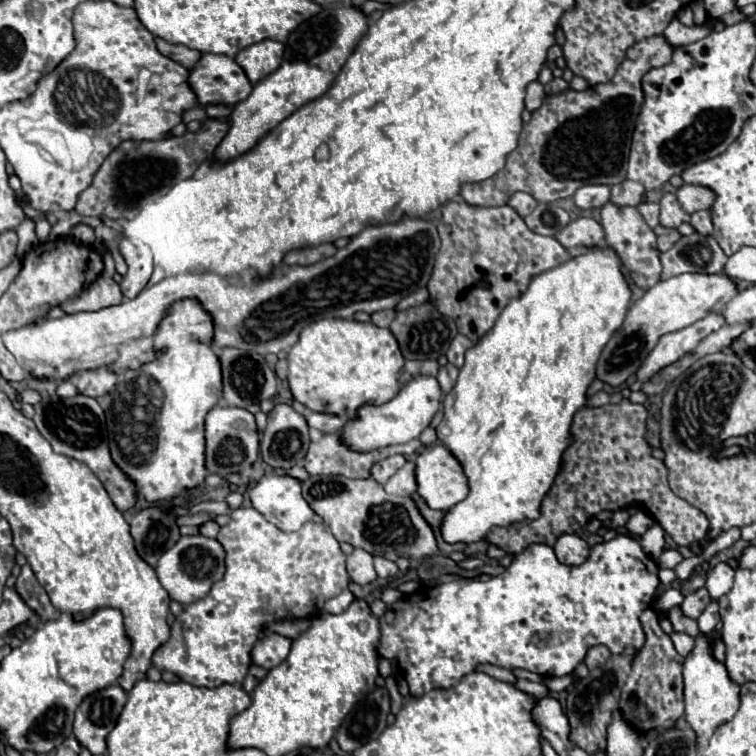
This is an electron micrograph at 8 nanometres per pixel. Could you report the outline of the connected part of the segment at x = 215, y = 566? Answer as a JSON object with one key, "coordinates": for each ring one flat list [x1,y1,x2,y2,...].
{"coordinates":[[188,535,180,537,176,545,172,545,156,563,156,573,162,587,170,593,170,597,182,605,194,603,202,599,210,587,224,577,226,563,224,563,224,547,216,539,208,539,202,535]]}

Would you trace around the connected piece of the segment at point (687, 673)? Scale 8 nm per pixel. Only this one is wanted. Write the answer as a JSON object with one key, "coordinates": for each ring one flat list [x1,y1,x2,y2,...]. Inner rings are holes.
{"coordinates":[[704,633,694,637,694,649,684,659,684,703,686,703,686,721,698,733,698,749,704,749,712,733,734,717,740,705,740,685,734,683,724,667,712,655,712,643]]}

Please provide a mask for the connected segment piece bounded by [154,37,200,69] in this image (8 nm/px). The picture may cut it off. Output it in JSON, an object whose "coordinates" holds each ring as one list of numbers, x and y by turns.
{"coordinates":[[154,37,154,41,156,41,156,47,158,47,158,51,160,51,162,55,166,55,166,57,170,57,172,61,184,65,186,69,190,69,190,65,194,65,194,61,198,61,198,57,200,57,198,51,188,49,188,47,184,47,184,45,166,43,166,41,162,41,160,37]]}

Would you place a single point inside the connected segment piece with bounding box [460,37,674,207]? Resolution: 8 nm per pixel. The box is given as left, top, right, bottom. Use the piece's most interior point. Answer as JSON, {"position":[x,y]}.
{"position":[577,137]}

